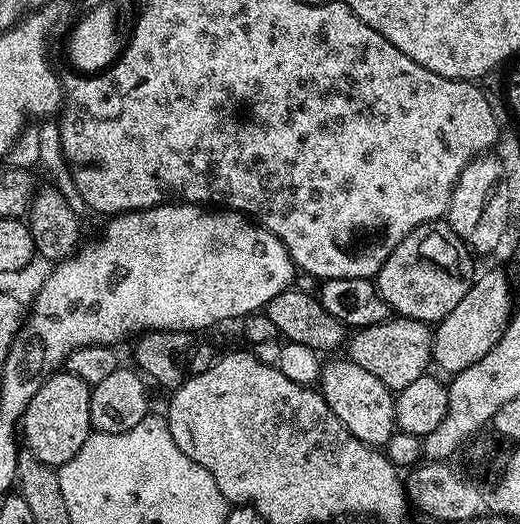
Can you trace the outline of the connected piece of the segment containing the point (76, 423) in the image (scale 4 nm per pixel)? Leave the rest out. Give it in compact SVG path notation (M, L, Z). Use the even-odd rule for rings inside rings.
M64 369L50 375L43 385L39 385L39 393L31 397L23 420L24 444L35 457L39 457L39 461L61 469L71 461L71 457L75 457L75 453L79 453L79 449L83 449L83 443L94 430L90 390L90 384Z

